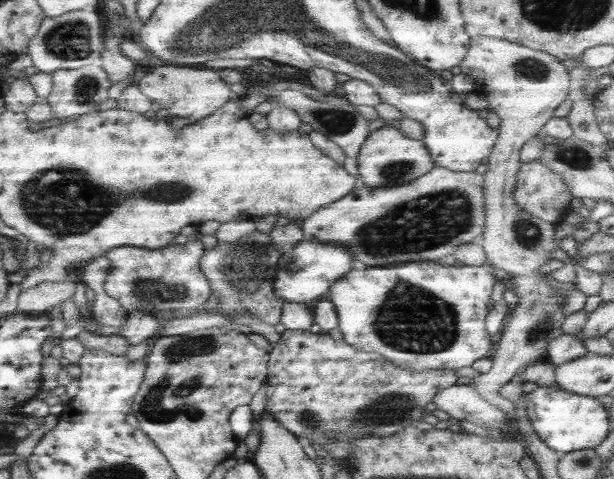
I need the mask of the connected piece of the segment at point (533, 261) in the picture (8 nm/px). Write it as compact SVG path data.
M474 35L471 38L468 54L461 60L458 67L462 74L469 76L474 81L474 94L484 94L487 110L494 112L500 119L498 127L495 128L497 130L496 141L494 141L493 148L487 156L488 163L482 175L485 215L482 232L478 237L478 241L483 248L485 262L492 265L495 269L500 268L500 270L505 270L512 276L510 279L505 279L505 281L508 281L508 285L519 296L519 299L514 309L511 310L512 316L507 322L506 327L500 330L501 334L498 346L494 350L494 356L490 358L491 367L488 372L472 378L472 382L470 382L476 393L480 395L480 399L484 403L495 407L500 402L502 404L506 402L504 398L498 396L498 391L500 391L503 384L508 383L514 377L514 374L518 372L518 368L542 361L546 354L546 346L550 344L550 340L554 340L554 338L562 334L561 323L564 317L561 307L558 301L549 295L554 287L547 285L542 279L549 276L548 274L544 275L536 271L548 259L552 259L549 255L550 250L560 247L560 244L558 242L555 243L554 239L552 239L554 224L531 217L526 211L519 209L512 198L512 191L516 184L516 173L520 165L518 151L525 142L540 133L542 125L552 117L552 110L567 98L568 91L570 90L569 68L566 68L561 61L547 55L545 52L523 47L507 40L486 38L486 36L478 35Z

